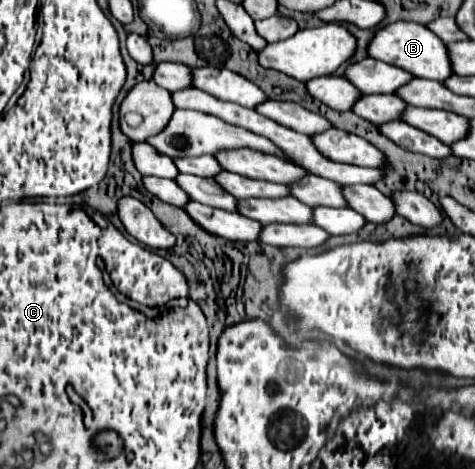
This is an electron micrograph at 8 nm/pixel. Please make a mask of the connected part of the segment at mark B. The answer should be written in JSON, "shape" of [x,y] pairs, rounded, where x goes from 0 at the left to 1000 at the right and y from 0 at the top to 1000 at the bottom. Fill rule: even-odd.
{"shape":[[[832,47],[832,51],[815,51],[811,60],[802,60],[777,94],[777,119],[806,128],[815,136],[840,141],[874,158],[878,166],[937,175],[945,162],[954,162],[949,119],[945,119],[937,90],[920,72],[912,72],[899,55],[878,51],[878,47]]]}

